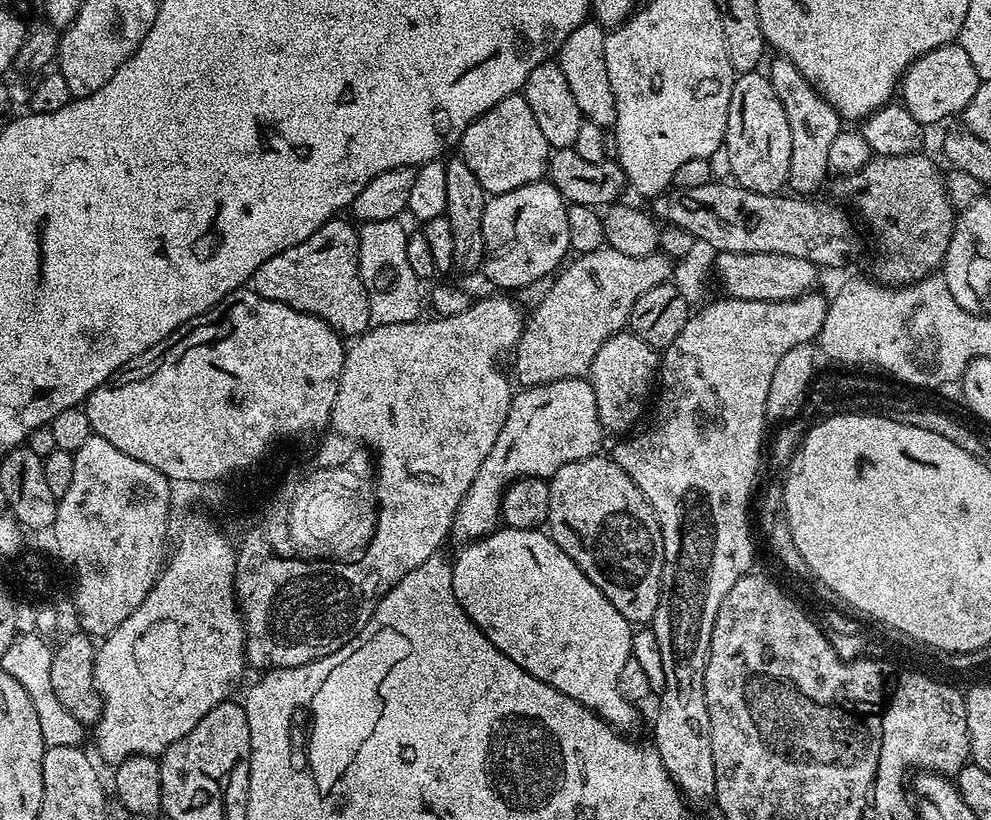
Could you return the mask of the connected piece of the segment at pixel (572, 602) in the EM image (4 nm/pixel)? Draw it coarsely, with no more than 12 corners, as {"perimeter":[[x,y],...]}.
{"perimeter":[[544,530],[451,561],[454,598],[526,674],[621,733],[634,628]]}

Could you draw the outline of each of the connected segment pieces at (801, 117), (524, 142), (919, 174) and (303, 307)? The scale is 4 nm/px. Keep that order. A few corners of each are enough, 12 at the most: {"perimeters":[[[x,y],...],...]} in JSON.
{"perimeters":[[[792,62],[766,75],[790,125],[787,187],[816,194],[842,118]],[[520,94],[458,152],[493,196],[545,179],[546,138]],[[928,154],[836,181],[876,243],[879,283],[943,265],[956,216]],[[328,220],[250,281],[262,298],[322,318],[370,327],[359,234]]]}

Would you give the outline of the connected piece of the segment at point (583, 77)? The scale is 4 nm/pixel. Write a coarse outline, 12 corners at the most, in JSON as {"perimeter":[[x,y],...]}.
{"perimeter":[[586,19],[558,63],[585,120],[611,129],[606,29]]}

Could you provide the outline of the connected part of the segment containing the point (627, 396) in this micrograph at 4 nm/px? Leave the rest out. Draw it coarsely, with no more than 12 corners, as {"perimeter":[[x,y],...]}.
{"perimeter":[[628,330],[595,354],[588,379],[600,428],[625,435],[659,371]]}

